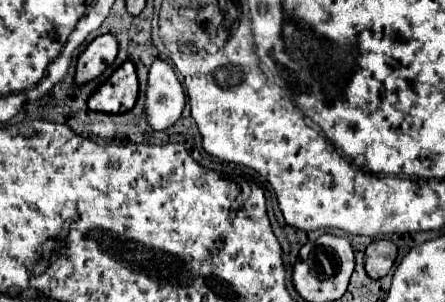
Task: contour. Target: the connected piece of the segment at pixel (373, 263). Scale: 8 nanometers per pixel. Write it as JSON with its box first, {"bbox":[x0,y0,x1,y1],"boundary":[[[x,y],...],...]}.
{"bbox":[366,239,396,279],"boundary":[[[378,239],[372,241],[366,247],[366,275],[370,279],[382,279],[394,265],[396,259],[396,245],[390,239]]]}

